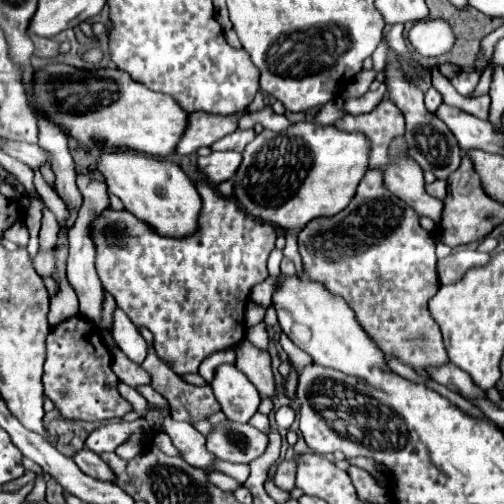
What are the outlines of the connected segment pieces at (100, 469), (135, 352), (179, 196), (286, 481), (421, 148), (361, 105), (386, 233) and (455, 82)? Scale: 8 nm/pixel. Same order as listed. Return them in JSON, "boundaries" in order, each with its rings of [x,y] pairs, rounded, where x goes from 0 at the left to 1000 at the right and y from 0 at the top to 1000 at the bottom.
{"boundaries":[[[[163,889],[159,897],[151,897],[143,913],[155,921],[155,929],[167,940],[175,940],[175,944],[183,944],[190,952],[226,956],[226,944],[222,944],[222,933],[214,929],[214,921],[206,921],[202,909],[194,901],[183,901],[175,889]]],[[[238,611],[226,615],[226,643],[222,643],[222,667],[238,694],[270,722],[282,722],[286,710],[294,706],[294,683],[282,671],[278,655],[238,619]]],[[[206,298],[194,313],[190,337],[206,349],[214,381],[230,385],[246,401],[246,413],[270,433],[302,444],[313,464],[357,472],[389,460],[401,397],[349,321],[313,317],[266,298]]],[[[583,905],[579,913],[563,913],[552,933],[548,933],[548,944],[544,944],[544,960],[567,976],[575,976],[583,968],[583,933],[587,933],[587,909]]],[[[786,119],[774,123],[770,131],[770,155],[766,155],[766,167],[770,167],[770,183],[774,183],[774,198],[798,218],[802,234],[806,234],[806,262],[802,262],[802,274],[810,278],[810,298],[813,298],[813,310],[833,325],[833,333],[845,341],[853,337],[865,353],[873,357],[889,357],[889,349],[913,329],[913,317],[917,317],[917,298],[913,290],[905,286],[905,274],[897,270],[897,262],[889,262],[889,250],[865,234],[865,226],[849,222],[845,210],[841,210],[841,187],[833,179],[833,171],[813,159],[790,131]]],[[[756,165],[754,179],[746,183],[728,183],[722,190],[714,194],[702,194],[702,198],[687,198],[683,202],[683,218],[690,226],[714,226],[714,222],[734,222],[742,218],[742,210],[762,194],[762,185],[766,185],[768,173],[762,165]]],[[[742,333],[726,341],[706,389],[698,393],[690,413],[683,413],[683,421],[611,440],[591,460],[591,488],[611,552],[643,560],[651,575],[683,587],[690,607],[702,615],[710,643],[754,687],[754,694],[790,706],[802,722],[829,734],[889,718],[873,651],[849,619],[849,595],[873,571],[861,504],[865,472],[833,448],[833,429],[802,397],[762,373],[758,337]]],[[[956,139],[913,143],[913,147],[905,147],[893,163],[897,163],[897,171],[901,171],[917,190],[933,190],[933,187],[944,179],[944,171],[948,171],[952,151],[956,151]]]]}

